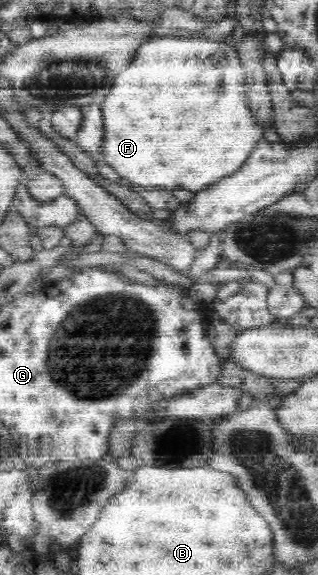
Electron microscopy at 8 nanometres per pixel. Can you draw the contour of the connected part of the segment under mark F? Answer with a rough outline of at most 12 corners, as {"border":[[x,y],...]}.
{"border":[[154,37],[103,103],[105,163],[207,190],[264,139],[234,47]]}

